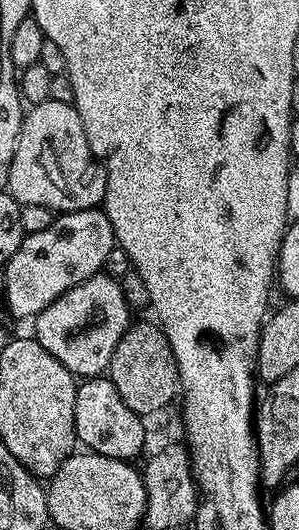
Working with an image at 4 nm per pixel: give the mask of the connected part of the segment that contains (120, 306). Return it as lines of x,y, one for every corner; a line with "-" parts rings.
94,276
67,289
34,318
36,341
77,378
99,377
107,370
114,347
130,324
128,301
119,283
115,276

